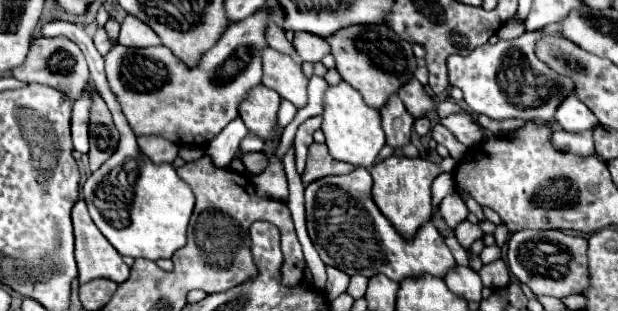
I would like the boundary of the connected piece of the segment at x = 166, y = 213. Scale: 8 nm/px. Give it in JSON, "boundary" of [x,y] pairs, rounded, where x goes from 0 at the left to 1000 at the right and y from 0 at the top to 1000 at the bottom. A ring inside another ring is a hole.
{"boundary":[[[84,61],[68,80],[68,119],[87,119],[87,113],[107,113],[120,138],[126,138],[126,151],[133,158],[142,196],[146,248],[155,267],[162,312],[172,325],[191,421],[197,428],[197,453],[188,492],[159,550],[152,550],[133,601],[136,646],[142,659],[149,711],[194,820],[207,820],[217,833],[230,826],[243,839],[275,833],[285,801],[301,788],[301,736],[314,672],[311,608],[285,563],[278,531],[272,524],[252,531],[227,492],[220,466],[220,441],[210,421],[188,312],[181,312],[181,293],[175,286],[172,241],[168,241],[168,183],[152,151],[149,119],[129,80],[100,68],[100,61]],[[194,723],[204,723],[204,730],[194,736]]]}

